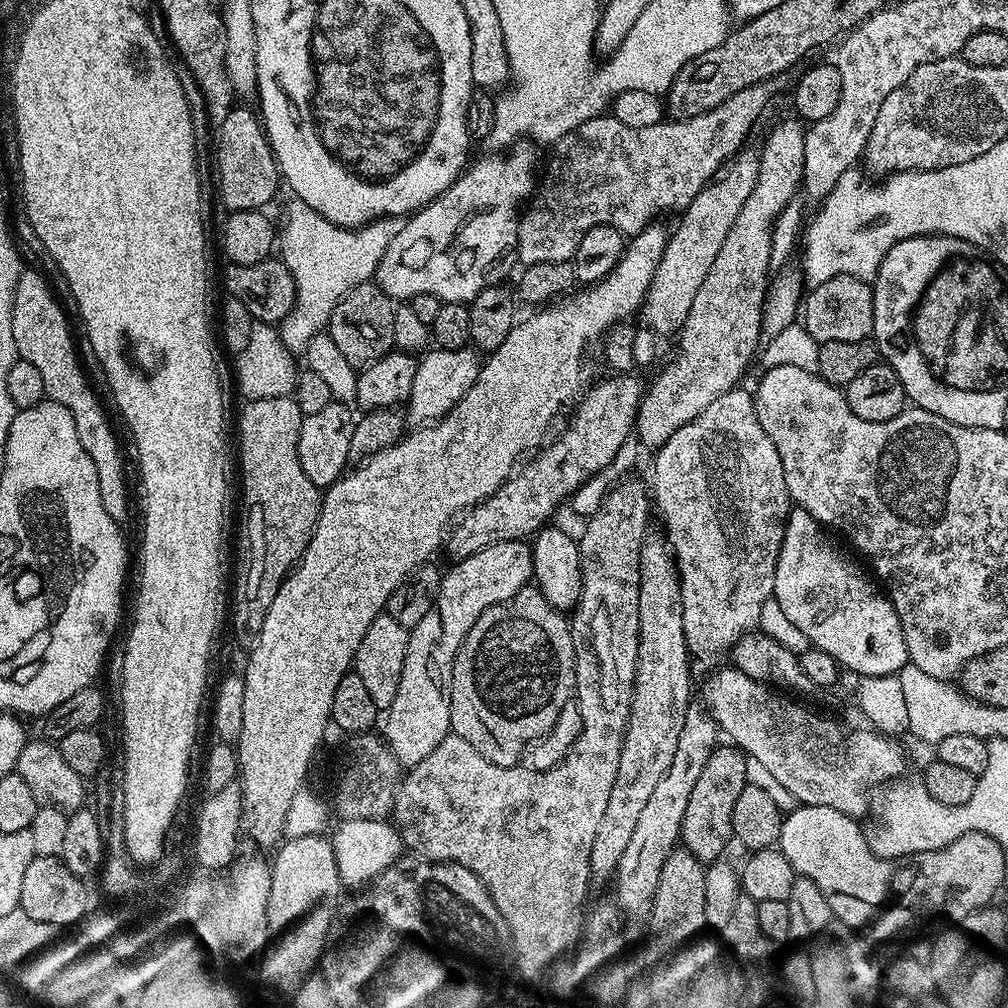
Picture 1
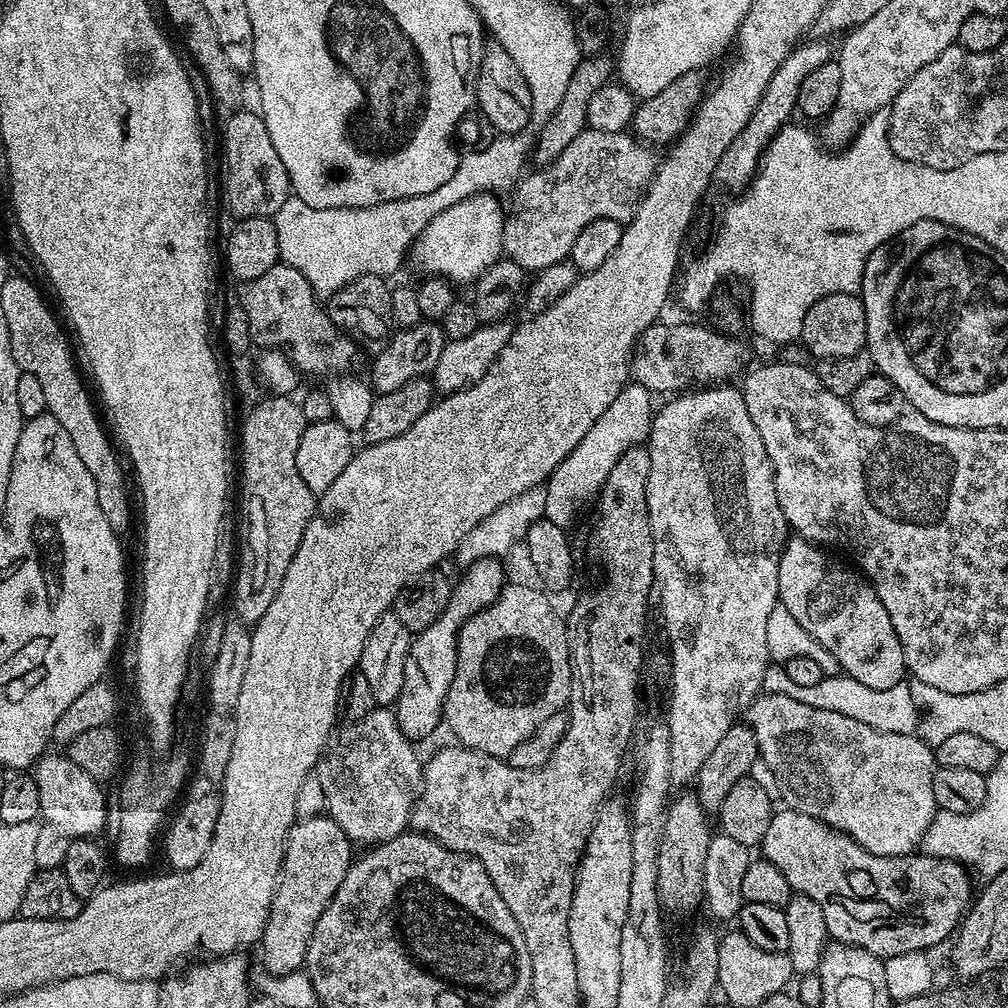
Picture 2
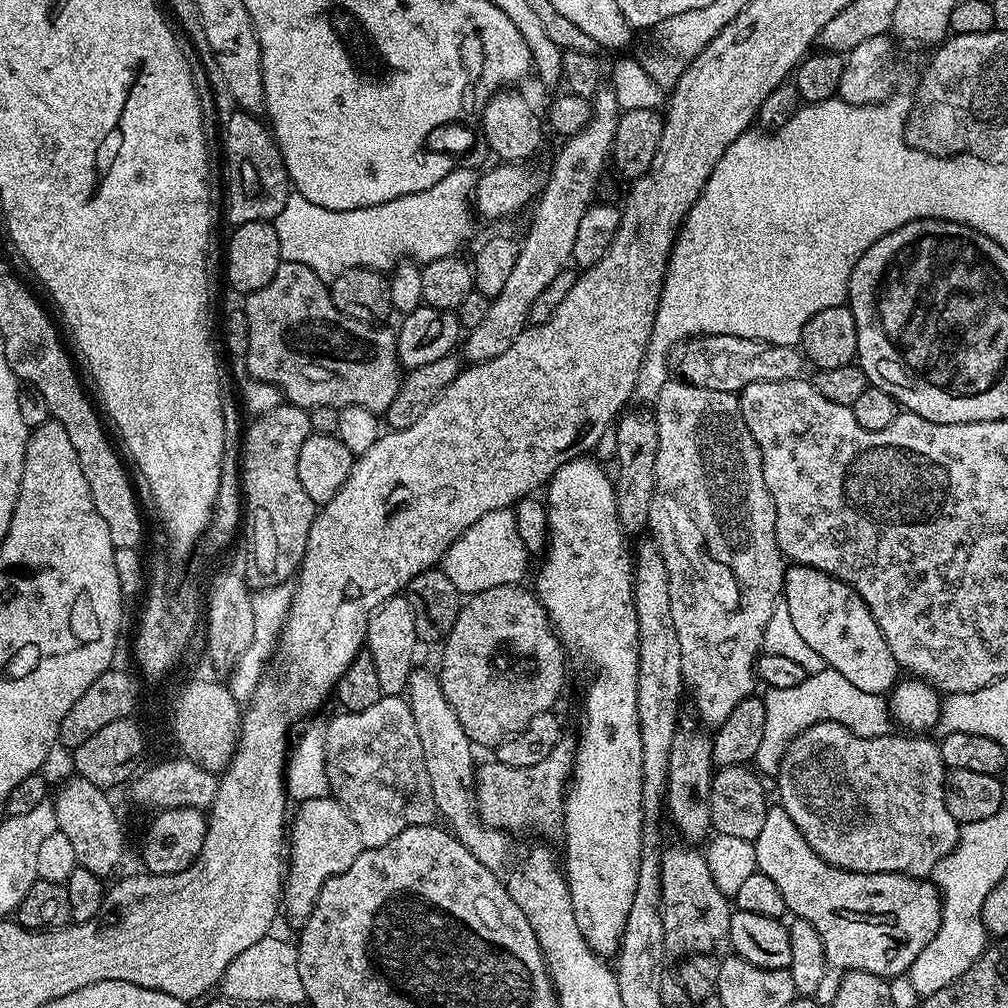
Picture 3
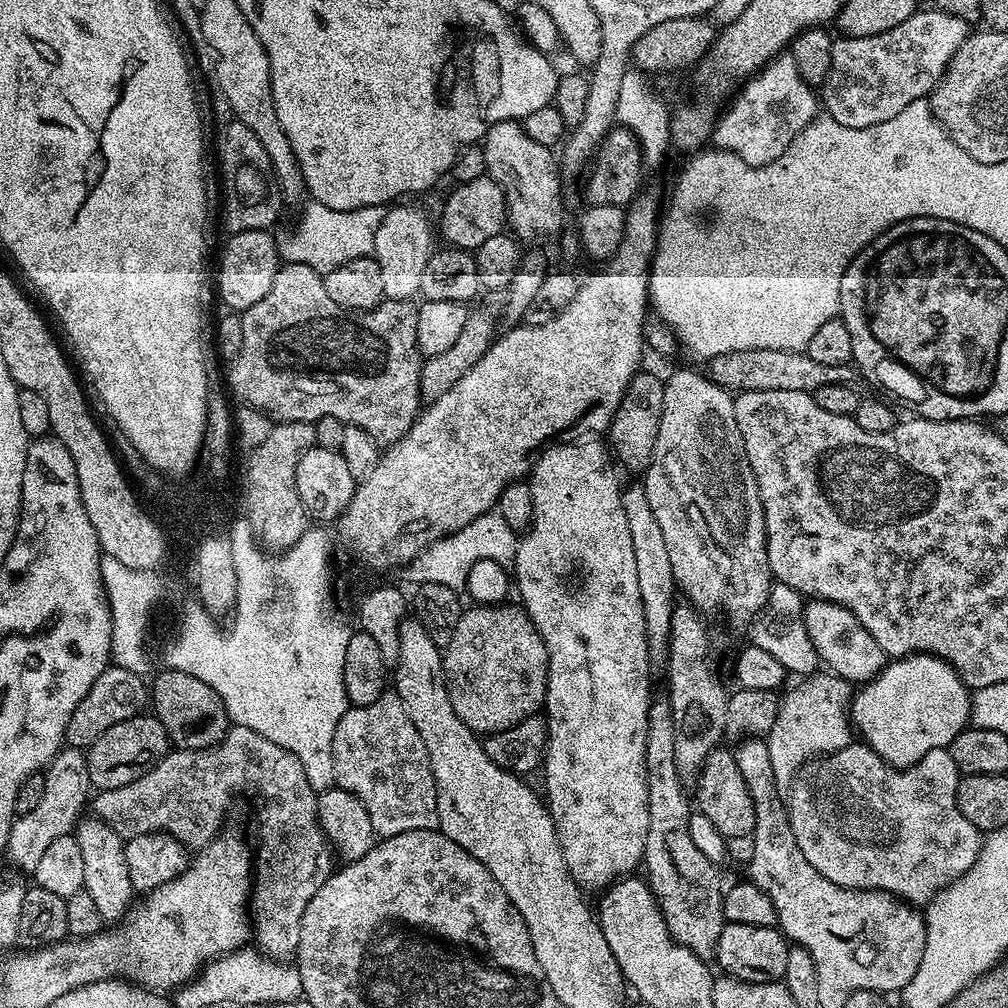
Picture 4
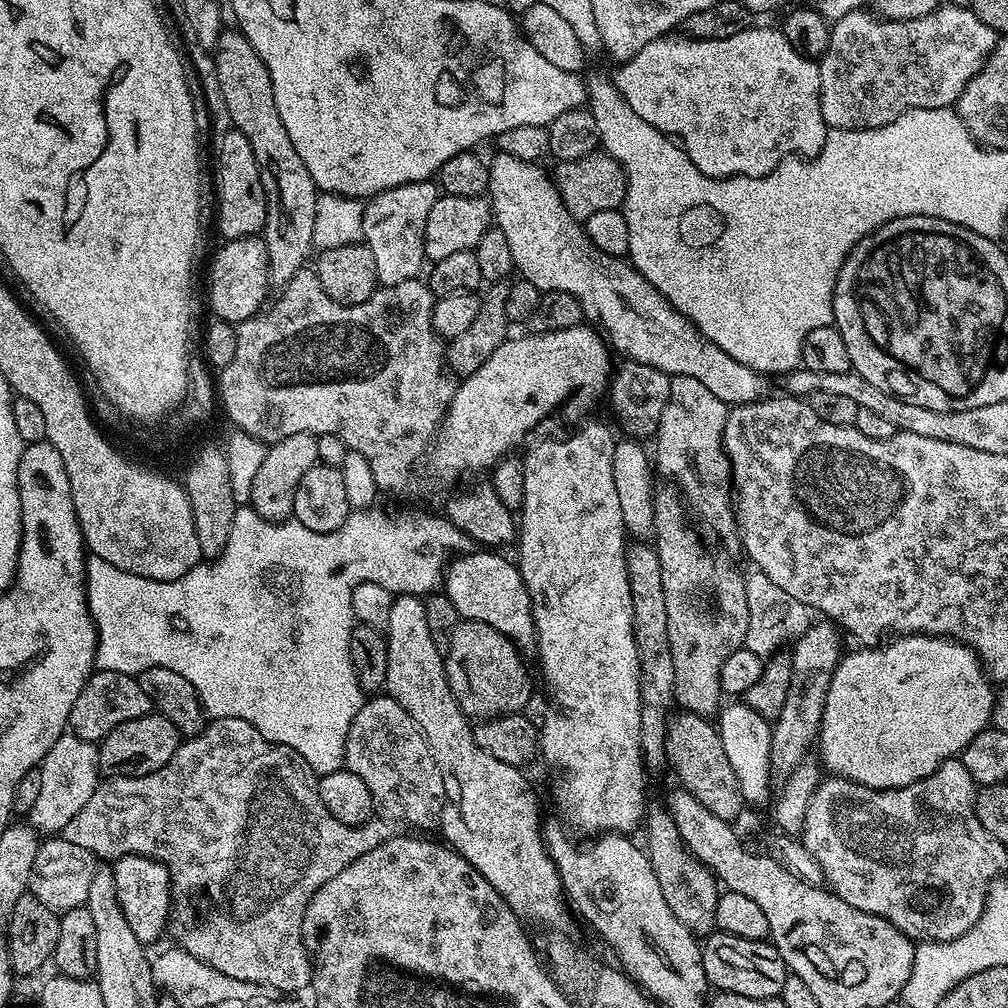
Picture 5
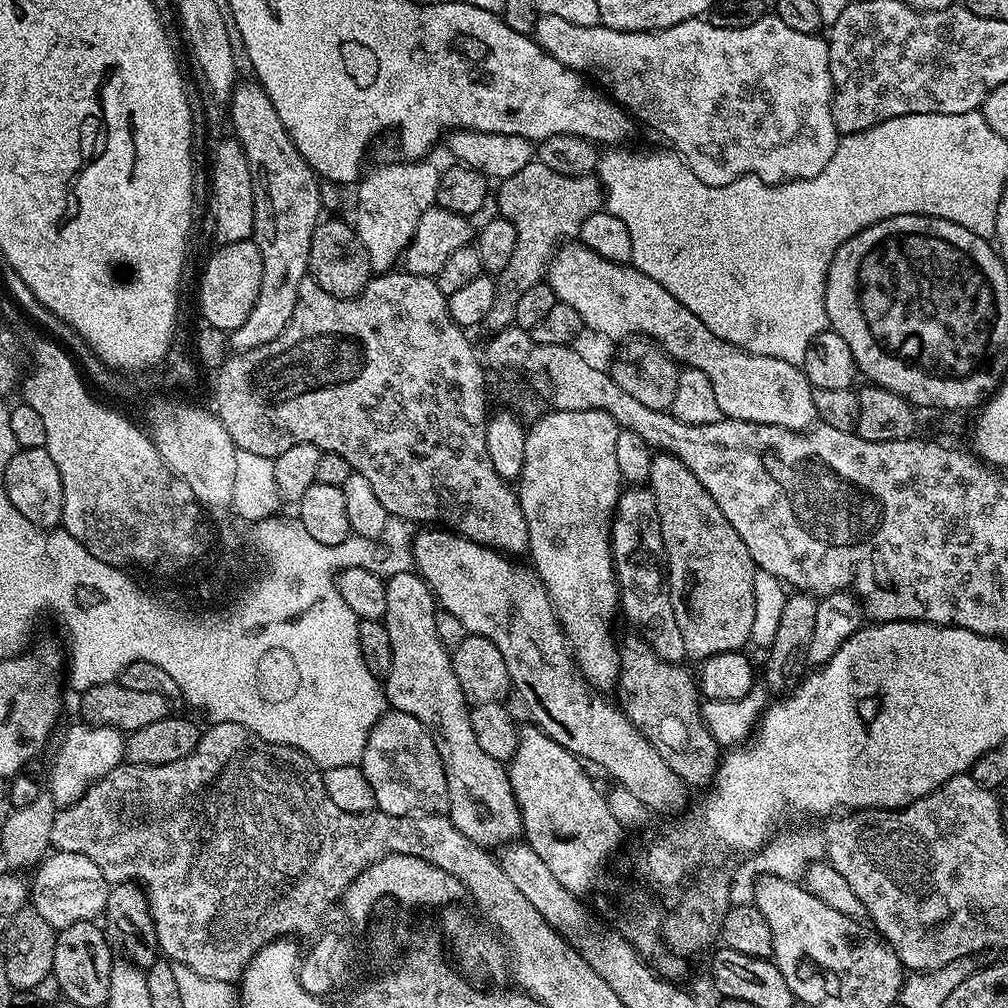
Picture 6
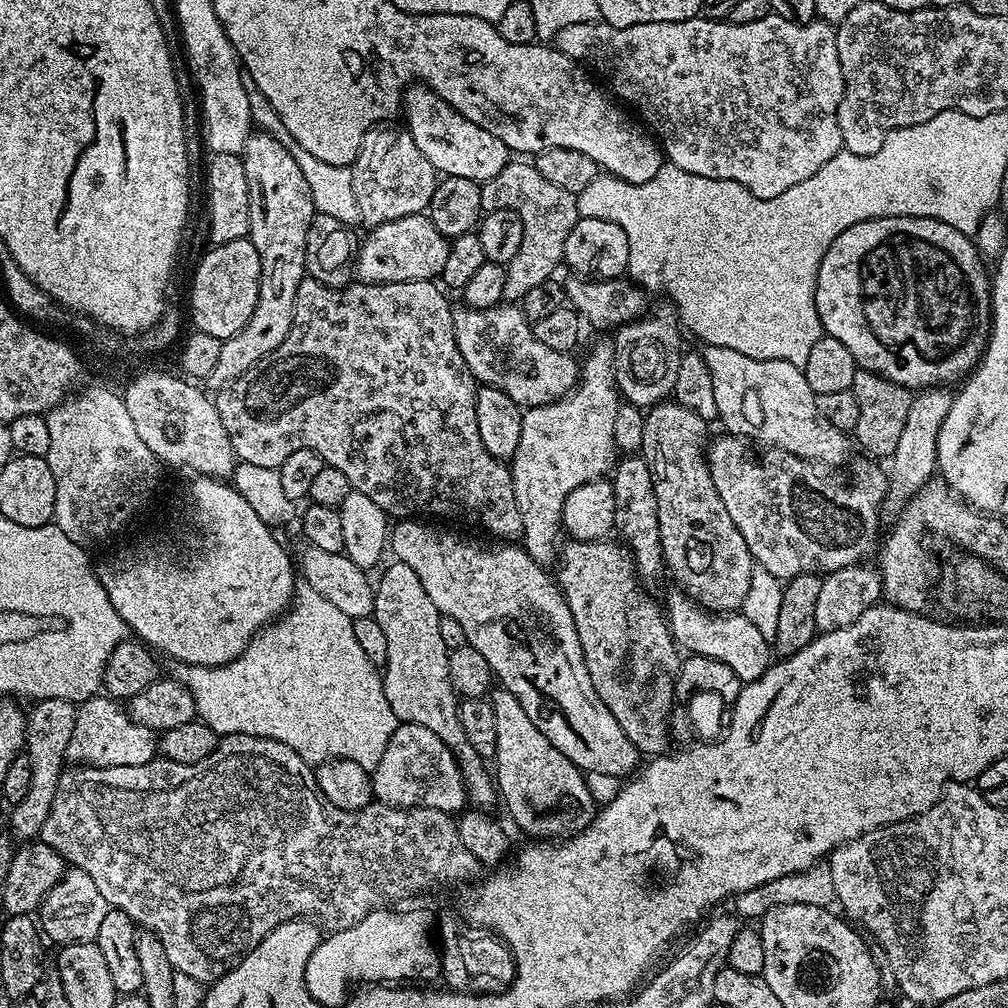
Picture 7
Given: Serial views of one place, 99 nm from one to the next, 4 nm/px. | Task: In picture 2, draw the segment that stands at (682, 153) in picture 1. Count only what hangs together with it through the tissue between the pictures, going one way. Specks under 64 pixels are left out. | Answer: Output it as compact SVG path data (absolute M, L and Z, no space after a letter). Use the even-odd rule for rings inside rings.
M585 127L552 164L537 167L537 172L529 171L515 185L511 193L512 208L510 204L504 222L507 259L535 274L546 266L554 266L554 262L569 259L578 234L590 222L610 218L627 224L656 173L658 156L652 152L655 151L649 145L627 131L607 132Z

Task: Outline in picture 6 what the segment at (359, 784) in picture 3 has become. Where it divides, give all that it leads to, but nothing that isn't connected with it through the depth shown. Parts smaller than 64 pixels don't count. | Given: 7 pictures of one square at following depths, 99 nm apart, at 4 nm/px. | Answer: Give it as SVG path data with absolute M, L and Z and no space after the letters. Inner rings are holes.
M395 710L385 711L380 721L370 730L366 750L359 762L362 774L370 781L370 787L374 790L376 808L391 816L425 816L431 812L441 814L448 811L448 783L446 782L446 770L442 766L442 758L438 758L438 750L432 741L432 735L427 728L405 712Z

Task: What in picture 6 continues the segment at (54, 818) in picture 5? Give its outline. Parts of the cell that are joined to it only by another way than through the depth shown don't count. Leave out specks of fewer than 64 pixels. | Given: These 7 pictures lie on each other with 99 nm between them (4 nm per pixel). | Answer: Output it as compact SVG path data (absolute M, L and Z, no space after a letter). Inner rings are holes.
M83 722L70 725L60 740L60 749L52 760L52 769L47 769L46 772L47 795L51 796L57 806L78 802L78 798L82 798L82 794L86 794L86 790L94 782L98 782L107 772L125 763L125 743L125 733L117 728Z

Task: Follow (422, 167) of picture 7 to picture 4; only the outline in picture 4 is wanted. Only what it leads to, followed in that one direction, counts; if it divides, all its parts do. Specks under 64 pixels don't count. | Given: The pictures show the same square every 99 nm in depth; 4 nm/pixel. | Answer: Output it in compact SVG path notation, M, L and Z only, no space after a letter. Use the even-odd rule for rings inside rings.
M400 202L395 206L389 207L387 211L385 211L384 216L380 219L380 225L378 226L378 230L374 234L374 250L372 251L372 255L375 256L376 261L378 262L378 270L382 270L382 290L384 291L385 297L389 300L412 300L413 298L420 296L420 287L422 286L422 273L424 267L426 266L426 262L430 259L434 251L434 243L432 244L432 232L434 236L434 230L428 226L428 216L423 212L420 208L415 208L412 205L412 202Z

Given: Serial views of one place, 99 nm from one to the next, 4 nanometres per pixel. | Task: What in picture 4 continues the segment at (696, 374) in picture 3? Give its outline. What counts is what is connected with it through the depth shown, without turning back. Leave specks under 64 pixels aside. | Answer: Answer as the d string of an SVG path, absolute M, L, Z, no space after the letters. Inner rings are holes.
M738 350L734 354L714 356L707 361L706 372L713 382L720 388L727 388L733 394L749 392L750 390L798 390L815 394L821 386L831 384L851 385L852 379L857 379L858 372L855 367L843 364L842 366L822 366L808 356L807 351L786 352L784 350Z

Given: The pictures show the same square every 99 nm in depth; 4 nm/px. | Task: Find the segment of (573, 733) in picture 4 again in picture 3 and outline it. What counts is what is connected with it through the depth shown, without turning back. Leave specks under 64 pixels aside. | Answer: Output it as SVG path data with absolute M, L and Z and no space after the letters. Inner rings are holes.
M573 458L565 462L560 469L549 478L546 485L546 503L548 505L548 546L546 551L543 553L542 559L544 561L540 564L540 569L536 572L536 585L534 585L534 591L538 599L540 599L540 605L546 610L548 619L552 621L557 636L560 637L561 644L564 645L567 655L569 657L577 656L586 667L592 671L592 681L588 684L588 689L584 692L584 717L580 720L580 736L578 735L578 747L576 755L574 757L574 763L572 766L572 775L570 777L570 783L566 789L566 795L564 798L564 823L562 825L562 837L564 836L564 860L562 856L562 871L568 882L568 889L570 890L570 902L574 906L574 919L578 922L578 930L582 932L582 938L586 938L586 942L590 946L590 950L595 952L597 956L601 958L612 958L619 953L620 950L620 939L624 933L624 927L626 926L626 918L630 914L630 905L634 903L634 890L638 890L638 866L640 865L640 847L644 845L644 807L642 806L642 734L640 733L640 723L638 722L638 622L636 621L636 611L634 610L634 594L632 593L632 570L634 567L634 556L624 545L624 539L626 539L626 533L624 527L618 522L618 506L616 505L616 486L611 475L608 476L604 473L604 468L599 464L601 461L588 460L592 458Z

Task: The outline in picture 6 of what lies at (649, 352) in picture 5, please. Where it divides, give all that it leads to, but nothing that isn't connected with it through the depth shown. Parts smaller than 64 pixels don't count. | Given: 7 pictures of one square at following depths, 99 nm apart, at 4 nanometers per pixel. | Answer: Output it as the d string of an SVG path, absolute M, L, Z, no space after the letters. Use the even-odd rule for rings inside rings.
M564 242L553 251L552 259L548 262L548 270L546 273L546 281L553 288L559 303L571 306L578 313L578 318L582 318L585 329L590 333L597 332L600 336L609 336L615 342L623 342L629 338L647 338L653 344L659 344L667 356L671 356L677 364L684 368L693 368L694 370L702 370L702 374L706 374L706 378L710 378L710 386L714 386L714 398L718 401L721 417L730 420L741 420L742 422L758 422L759 424L769 424L770 426L782 426L791 432L803 432L817 423L816 411L814 410L814 398L812 397L813 386L806 378L803 367L791 364L790 362L782 362L782 358L770 358L769 356L755 356L752 352L743 352L738 346L734 346L730 342L726 342L722 338L718 338L718 334L713 334L706 325L702 323L702 318L698 318L698 314L690 314L690 310L686 310L686 306L682 306L682 302L678 302L678 298L674 298L674 294L670 294L670 290L666 290L666 286L658 286L658 282L654 282L654 278L650 278L646 274L642 274L638 269L628 264L615 264L606 258L602 258L598 254L594 254L594 250L590 250L585 244L579 242Z

